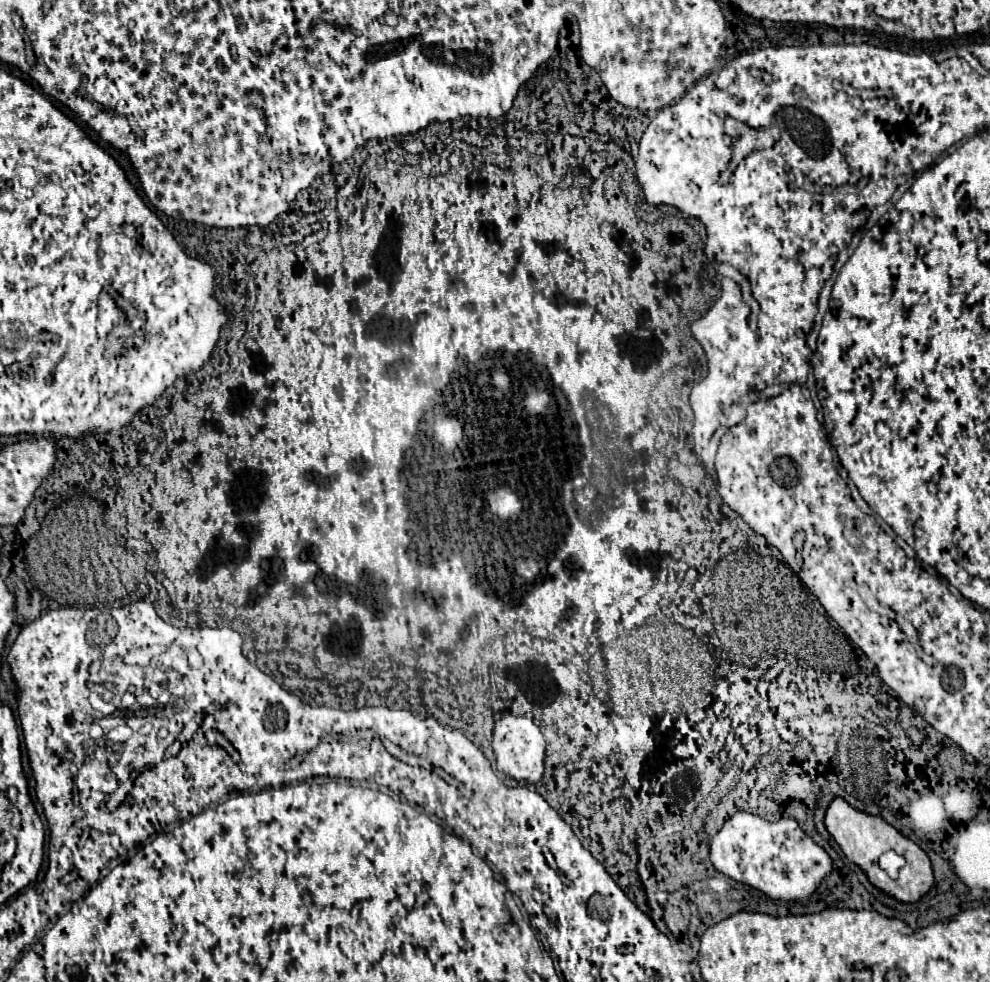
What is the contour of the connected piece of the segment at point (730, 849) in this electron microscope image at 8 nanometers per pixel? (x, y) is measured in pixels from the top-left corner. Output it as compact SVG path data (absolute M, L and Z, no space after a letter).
M736 813L724 823L710 843L710 861L726 877L778 901L806 901L832 873L830 855L802 831L798 821L770 823L750 813Z

